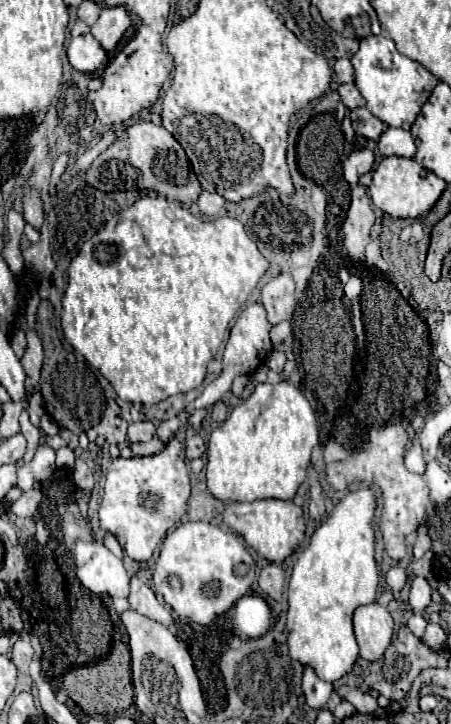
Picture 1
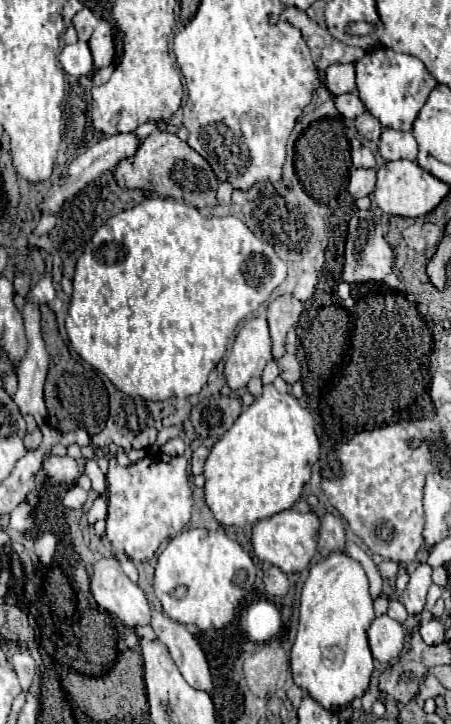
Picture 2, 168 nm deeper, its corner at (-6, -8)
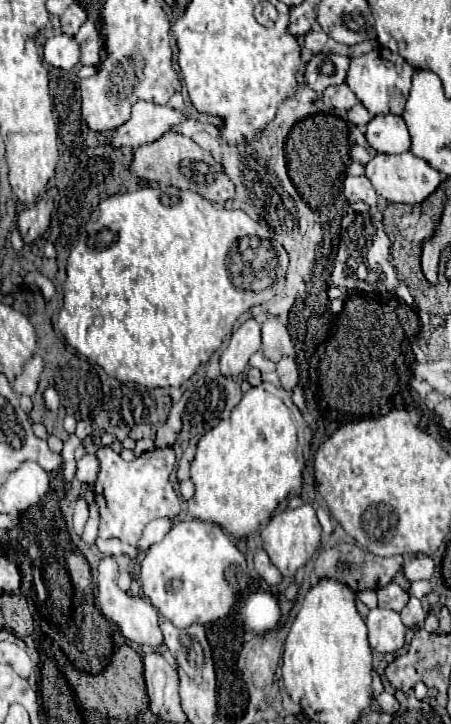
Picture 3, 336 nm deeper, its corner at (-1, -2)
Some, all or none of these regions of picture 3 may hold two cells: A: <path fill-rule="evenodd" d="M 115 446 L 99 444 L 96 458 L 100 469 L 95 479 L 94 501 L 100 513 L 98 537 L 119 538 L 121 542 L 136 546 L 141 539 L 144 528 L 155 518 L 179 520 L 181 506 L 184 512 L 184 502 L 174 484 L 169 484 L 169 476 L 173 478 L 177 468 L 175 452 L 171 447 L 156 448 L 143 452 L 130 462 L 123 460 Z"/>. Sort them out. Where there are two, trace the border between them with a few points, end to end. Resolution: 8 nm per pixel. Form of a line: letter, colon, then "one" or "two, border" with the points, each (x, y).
A: one

